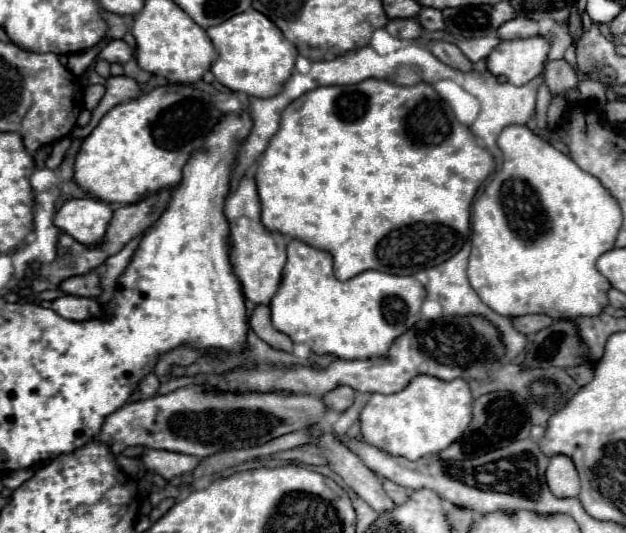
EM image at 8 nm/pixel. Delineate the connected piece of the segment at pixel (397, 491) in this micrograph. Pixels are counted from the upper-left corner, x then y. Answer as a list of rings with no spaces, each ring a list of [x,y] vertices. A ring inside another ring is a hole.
[[[381,479],[381,481],[383,481],[383,487],[385,487],[385,493],[395,501],[395,505],[407,503],[409,491],[405,487],[397,487],[393,481],[387,481],[387,479]]]

